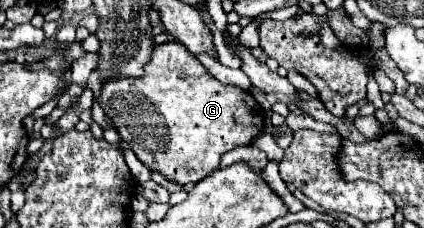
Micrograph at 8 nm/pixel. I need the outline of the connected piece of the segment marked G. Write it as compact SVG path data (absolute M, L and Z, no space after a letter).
M180 42L158 44L152 52L152 60L146 64L144 78L122 78L106 82L98 104L104 108L106 116L114 120L122 140L134 150L138 160L152 172L162 172L170 182L176 184L196 184L220 166L222 154L238 146L248 146L264 130L262 106L250 92L218 82L194 54L190 54Z

